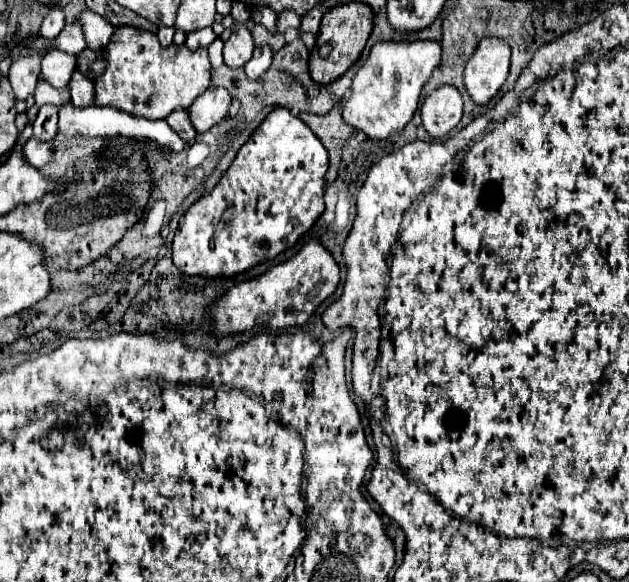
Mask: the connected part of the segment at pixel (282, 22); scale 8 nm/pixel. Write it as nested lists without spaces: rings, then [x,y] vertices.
[[[283,11],[279,15],[279,31],[281,31],[281,27],[283,27],[283,31],[285,31],[285,27],[299,27],[299,23],[301,23],[301,19],[295,11]]]

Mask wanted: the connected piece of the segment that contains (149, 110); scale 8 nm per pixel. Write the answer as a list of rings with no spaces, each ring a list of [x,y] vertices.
[[[117,27],[105,51],[105,71],[93,79],[93,107],[115,107],[141,119],[167,119],[177,109],[189,109],[211,83],[207,49],[189,51],[185,45],[161,47],[157,35],[137,27]]]

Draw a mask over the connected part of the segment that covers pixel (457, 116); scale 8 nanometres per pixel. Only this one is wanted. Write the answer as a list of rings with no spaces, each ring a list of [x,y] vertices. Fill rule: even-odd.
[[[441,85],[437,91],[433,91],[421,107],[421,119],[423,127],[433,139],[441,139],[453,131],[463,115],[463,101],[457,89],[449,85]]]

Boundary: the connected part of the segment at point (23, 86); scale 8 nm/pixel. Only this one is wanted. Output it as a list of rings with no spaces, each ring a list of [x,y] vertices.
[[[40,51],[35,57],[25,57],[11,65],[7,79],[9,79],[17,99],[25,101],[33,93],[33,89],[37,85],[37,77],[39,77],[39,59],[42,59],[47,52]]]

